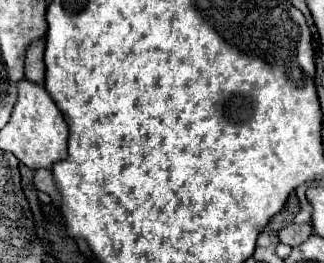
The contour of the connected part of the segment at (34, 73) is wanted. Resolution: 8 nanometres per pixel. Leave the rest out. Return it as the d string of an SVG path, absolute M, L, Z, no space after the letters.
M41 37L29 45L27 55L25 55L25 75L29 81L43 83L43 79L45 79L43 53L45 53L45 39Z

